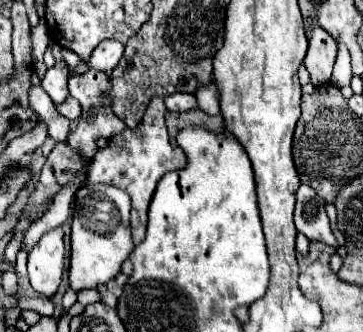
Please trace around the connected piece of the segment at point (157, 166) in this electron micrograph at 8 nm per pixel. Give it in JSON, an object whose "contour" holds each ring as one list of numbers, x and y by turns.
{"contour":[[162,96,152,98,152,102,148,104,146,114,144,114,144,120,136,130,126,128,122,134,108,140,106,148,102,148,94,154,92,166,90,166,90,172,88,172,88,180,86,180,86,184,106,182,106,184,118,186,118,188,122,188,130,194,130,198,132,198,130,226,132,226,134,244,140,244,144,240,146,212,148,212,148,204,152,200,152,194,154,194,154,188,156,188,158,180,166,172,180,170,180,168,186,166,186,154,168,144,168,130,166,130,166,124,164,124,164,114,166,114,164,98]]}

